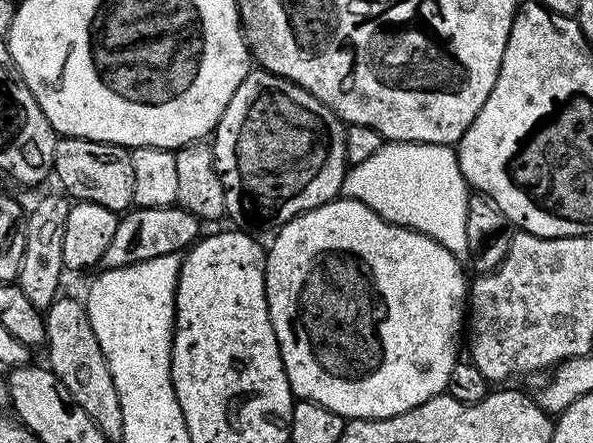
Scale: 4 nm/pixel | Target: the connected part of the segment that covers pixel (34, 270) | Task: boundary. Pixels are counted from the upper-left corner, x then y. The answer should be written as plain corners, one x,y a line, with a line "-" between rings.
59,195
42,197
30,208
24,225
26,246
18,283
22,294
26,294
26,298
30,298
30,302
34,302
34,306
41,310
49,308
61,295
60,279
66,275
62,258
62,234
66,234
66,214
70,214
72,204
67,195

